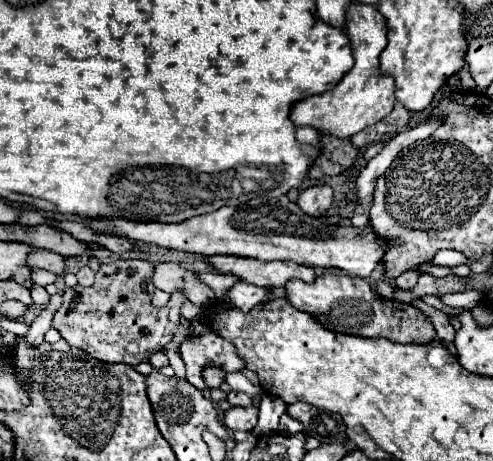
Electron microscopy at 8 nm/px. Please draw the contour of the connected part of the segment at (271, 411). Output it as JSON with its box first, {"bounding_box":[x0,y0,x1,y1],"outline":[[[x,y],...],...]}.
{"bounding_box":[253,394,287,436],"outline":[[[263,394],[259,400],[259,422],[253,428],[255,436],[267,436],[278,431],[279,418],[287,412],[287,406],[283,400],[277,400],[269,394]]]}

